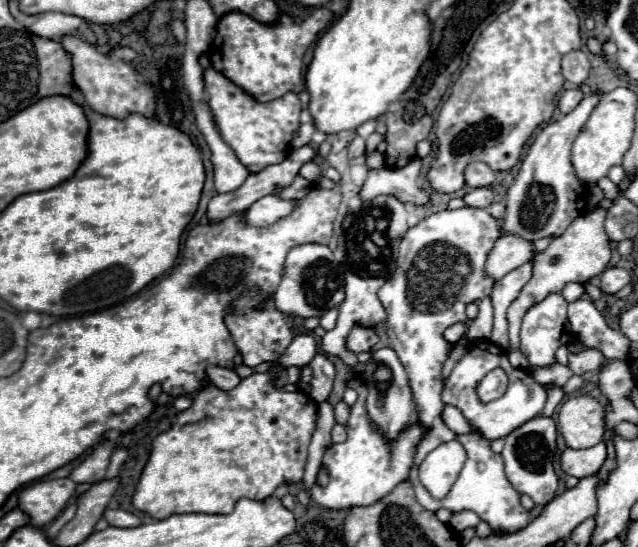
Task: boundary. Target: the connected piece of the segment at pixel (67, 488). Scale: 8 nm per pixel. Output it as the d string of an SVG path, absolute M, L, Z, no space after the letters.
M71 478L31 484L19 494L19 508L29 514L33 524L47 526L63 512L67 502L73 498L75 486L77 484Z

